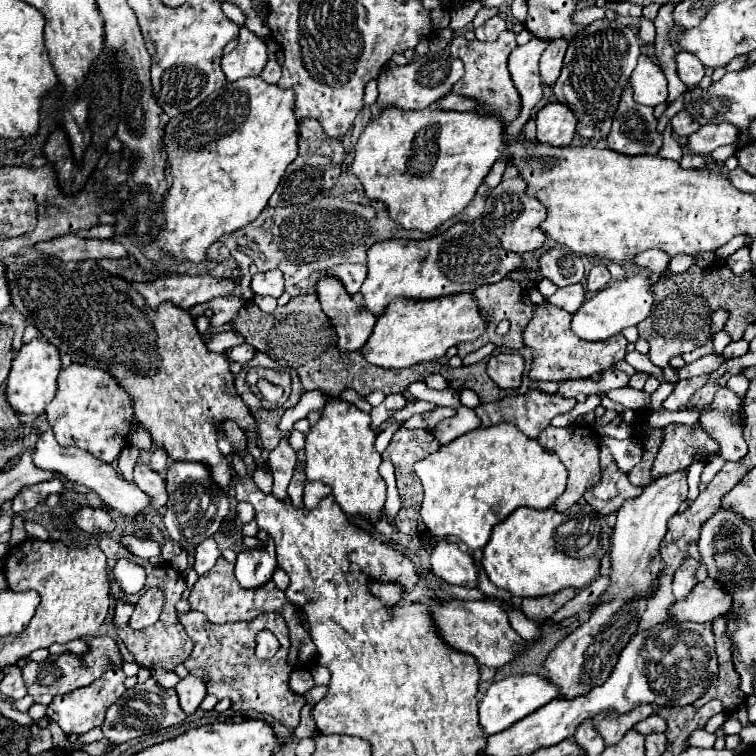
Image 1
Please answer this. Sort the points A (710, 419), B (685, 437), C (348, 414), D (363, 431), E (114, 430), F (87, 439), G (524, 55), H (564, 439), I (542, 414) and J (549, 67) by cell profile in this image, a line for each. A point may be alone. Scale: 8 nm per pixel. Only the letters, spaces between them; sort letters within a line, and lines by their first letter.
A
B
C D
E F
G
H
I
J

